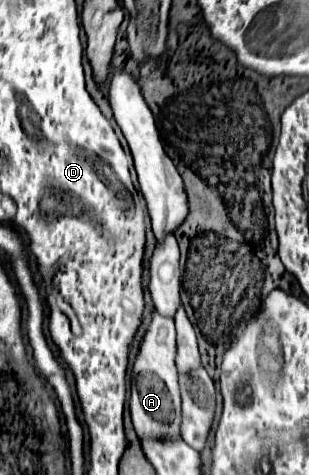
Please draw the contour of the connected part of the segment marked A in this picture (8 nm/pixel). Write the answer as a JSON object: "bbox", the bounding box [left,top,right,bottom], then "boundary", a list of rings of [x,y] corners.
{"bbox":[129,311,181,441],"boundary":[[[155,311],[133,365],[133,385],[129,399],[131,419],[141,441],[173,441],[181,437],[181,393],[175,355],[175,325]]]}

